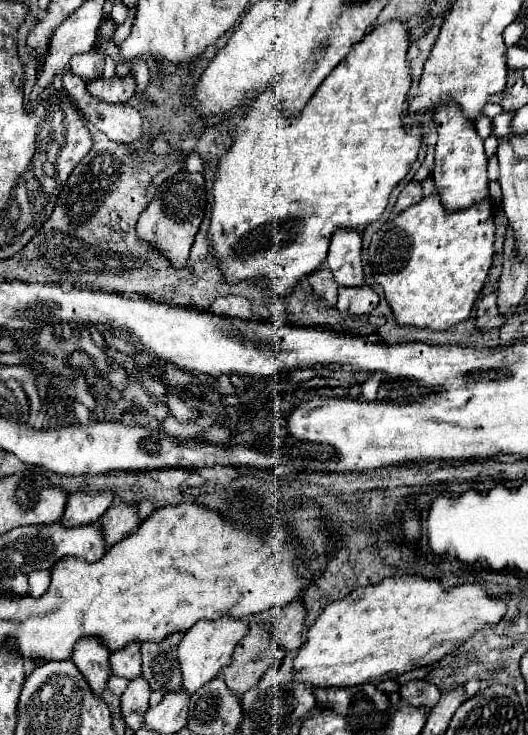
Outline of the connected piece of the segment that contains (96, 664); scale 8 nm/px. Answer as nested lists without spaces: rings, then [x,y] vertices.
[[[83,638],[83,642],[79,642],[79,646],[75,646],[71,660],[79,668],[83,678],[87,680],[91,692],[97,698],[101,698],[107,678],[111,674],[109,650],[103,650],[103,646],[99,646],[99,642],[91,642],[89,638]]]

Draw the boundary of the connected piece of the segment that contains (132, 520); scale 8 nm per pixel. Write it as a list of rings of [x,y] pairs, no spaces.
[[[113,504],[99,520],[101,524],[101,532],[103,532],[103,540],[105,540],[105,548],[111,548],[113,544],[121,542],[123,538],[127,538],[133,530],[137,530],[139,526],[139,518],[137,518],[137,506],[129,506],[129,504]]]

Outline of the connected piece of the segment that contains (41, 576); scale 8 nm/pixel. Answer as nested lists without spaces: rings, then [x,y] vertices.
[[[35,570],[29,574],[29,586],[33,596],[41,596],[49,588],[49,570]]]

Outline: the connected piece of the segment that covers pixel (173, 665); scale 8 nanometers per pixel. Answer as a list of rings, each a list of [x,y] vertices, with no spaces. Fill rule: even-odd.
[[[173,634],[169,638],[165,638],[161,644],[155,644],[155,642],[141,644],[143,678],[149,682],[151,690],[157,690],[157,692],[183,690],[179,662],[177,662],[179,640],[181,640],[181,636]]]

